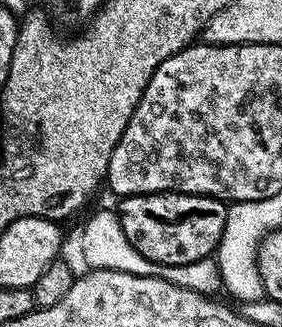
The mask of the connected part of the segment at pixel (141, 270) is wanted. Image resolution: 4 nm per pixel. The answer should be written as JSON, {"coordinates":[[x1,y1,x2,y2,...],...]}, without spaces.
{"coordinates":[[98,210,86,222,80,234,80,254,86,268,94,271,96,269,114,269,122,273,131,273,133,276,160,277,188,288,202,295,214,296,222,287,222,275,219,272,218,261,215,257,206,257,197,260,196,263,173,267,171,264,154,263,144,258,142,254,128,241,120,226,117,213,113,210]]}

